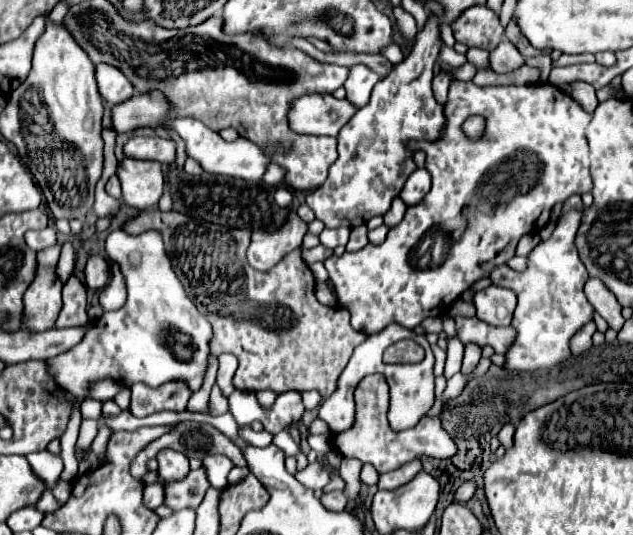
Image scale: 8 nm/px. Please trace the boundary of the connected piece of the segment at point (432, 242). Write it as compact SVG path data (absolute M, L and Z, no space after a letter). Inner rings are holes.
M454 79L444 113L448 117L444 137L432 143L410 143L410 147L426 151L426 169L432 175L430 193L418 205L408 207L404 219L388 231L382 245L366 245L360 251L346 251L342 257L330 255L324 261L338 305L350 313L352 329L364 331L364 335L380 331L390 321L414 329L426 317L446 315L450 305L474 281L488 277L492 269L506 265L506 261L516 255L516 245L524 235L540 231L548 223L554 203L564 203L570 195L592 191L590 147L586 141L586 127L592 115L558 87L550 83L478 87ZM478 113L484 113L486 127L478 139L470 139L462 131L462 123Z

